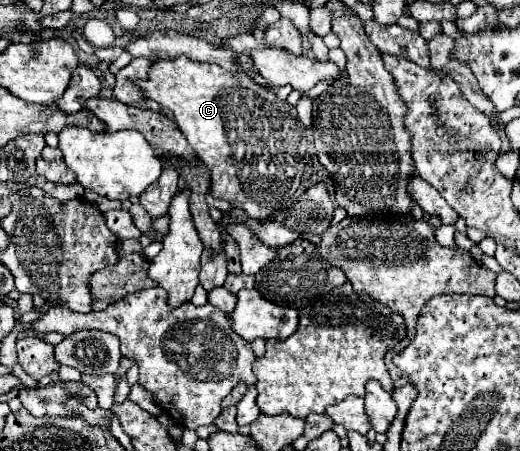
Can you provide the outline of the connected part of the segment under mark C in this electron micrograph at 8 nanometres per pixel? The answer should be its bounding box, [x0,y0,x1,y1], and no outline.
[135,56,316,220]

